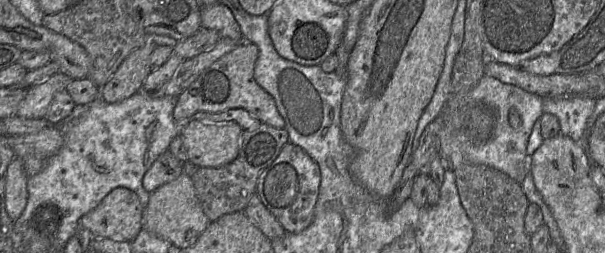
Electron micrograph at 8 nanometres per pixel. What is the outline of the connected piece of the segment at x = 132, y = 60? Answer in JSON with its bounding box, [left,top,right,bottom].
[99,35,156,103]

